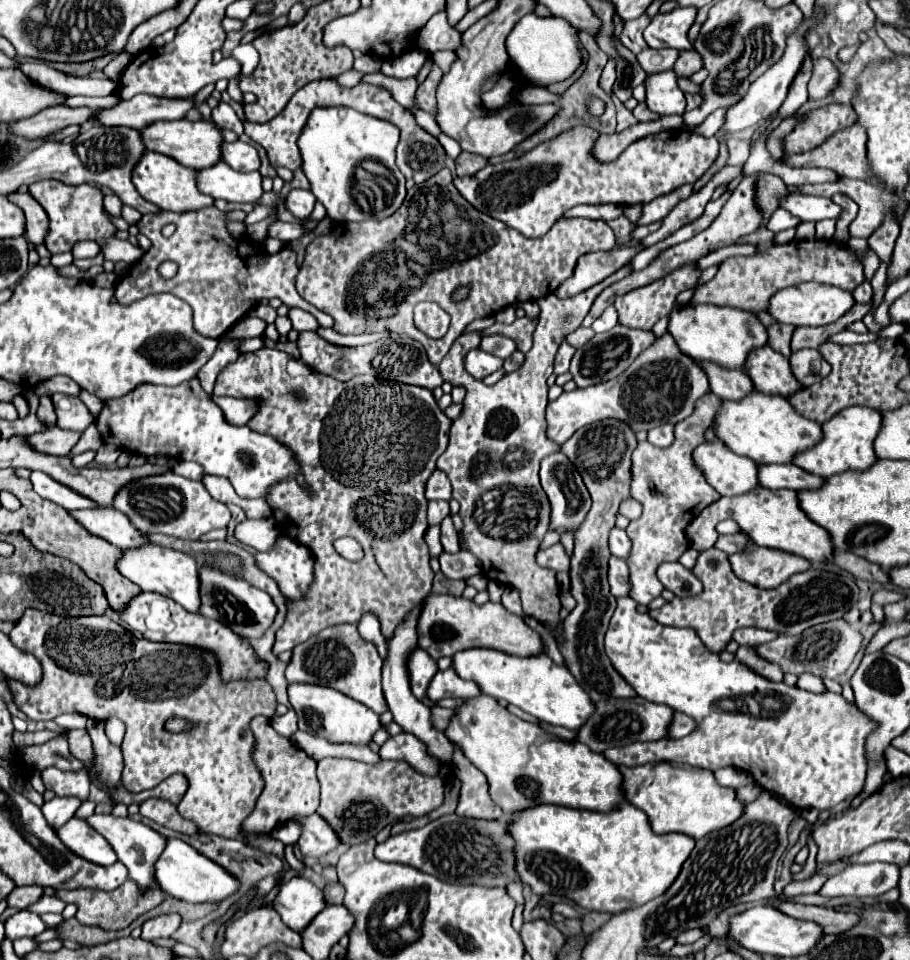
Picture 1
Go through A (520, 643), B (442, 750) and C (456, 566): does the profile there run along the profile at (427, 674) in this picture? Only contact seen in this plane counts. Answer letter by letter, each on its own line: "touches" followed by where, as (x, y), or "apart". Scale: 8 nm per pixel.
A: touches (427, 653)
B: touches (408, 676)
C: apart

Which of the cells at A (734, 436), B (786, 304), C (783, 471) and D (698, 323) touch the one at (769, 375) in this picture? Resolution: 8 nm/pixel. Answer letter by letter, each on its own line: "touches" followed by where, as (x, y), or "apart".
A: touches (771, 394)
B: apart
C: apart
D: touches (750, 353)

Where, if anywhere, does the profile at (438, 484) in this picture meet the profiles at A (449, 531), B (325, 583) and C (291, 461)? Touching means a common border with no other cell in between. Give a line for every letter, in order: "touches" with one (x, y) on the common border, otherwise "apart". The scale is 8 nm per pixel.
A: apart
B: touches (425, 486)
C: apart

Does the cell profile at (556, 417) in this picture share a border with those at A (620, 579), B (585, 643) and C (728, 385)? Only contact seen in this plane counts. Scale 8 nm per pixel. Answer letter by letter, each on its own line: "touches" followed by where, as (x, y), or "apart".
A: apart
B: touches (599, 421)
C: touches (705, 374)

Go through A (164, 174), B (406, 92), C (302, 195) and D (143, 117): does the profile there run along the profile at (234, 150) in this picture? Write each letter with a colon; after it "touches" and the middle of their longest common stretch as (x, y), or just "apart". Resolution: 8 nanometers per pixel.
A: apart
B: apart
C: apart
D: apart

